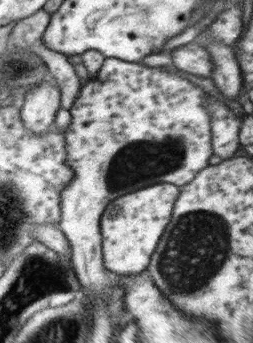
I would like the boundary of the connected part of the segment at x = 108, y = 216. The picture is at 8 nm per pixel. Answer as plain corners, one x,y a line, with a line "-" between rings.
173,184
153,185
147,187
143,191
137,193
125,194
115,198
115,201
109,203
109,211
105,211
105,267
109,267
109,271
118,274
119,276
140,275
144,270
147,270
151,253
155,251
167,223
171,221
171,211
173,205
179,197
179,187

